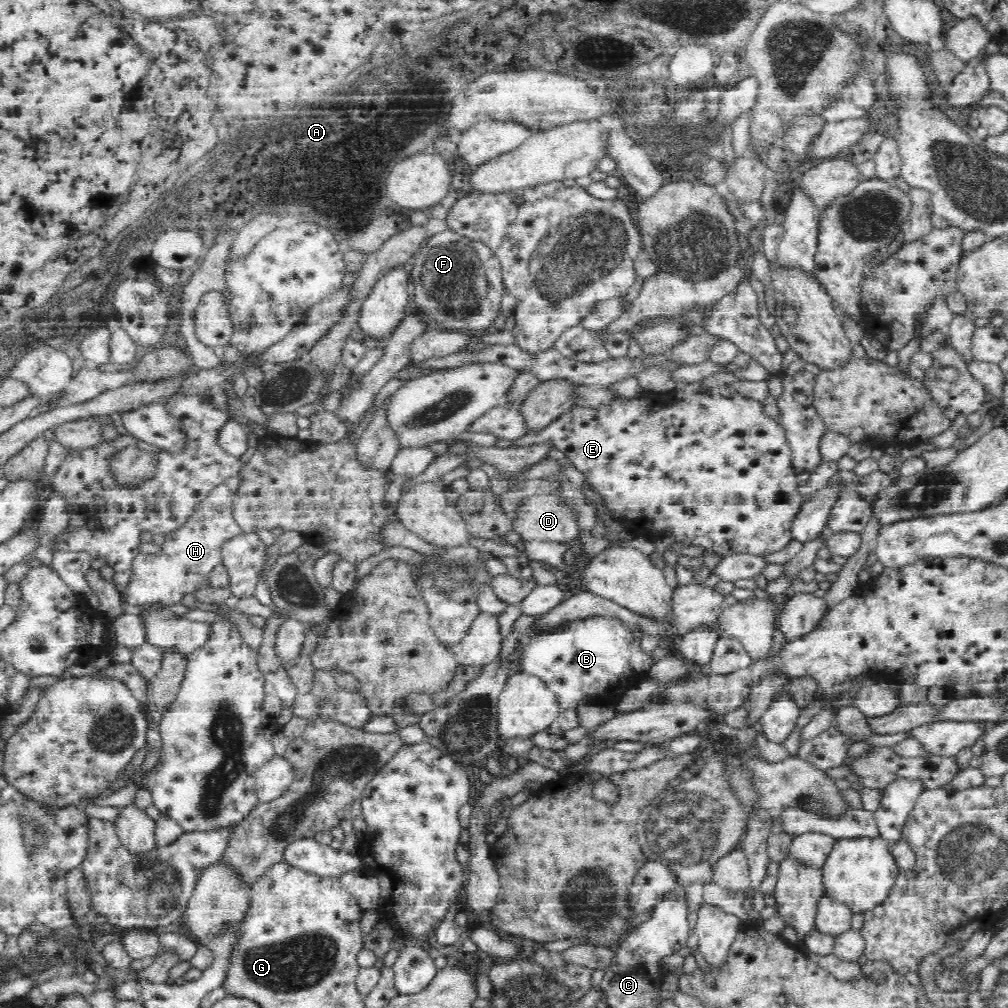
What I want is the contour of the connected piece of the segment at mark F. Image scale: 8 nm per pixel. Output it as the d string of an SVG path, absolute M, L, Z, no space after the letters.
M450 229L438 233L418 250L410 275L412 290L416 290L412 300L424 310L426 318L440 320L442 330L483 330L501 313L502 292L505 290L501 263L483 242L469 241Z

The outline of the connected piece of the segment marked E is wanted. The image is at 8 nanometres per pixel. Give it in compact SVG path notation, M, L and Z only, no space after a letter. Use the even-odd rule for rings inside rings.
M696 381L687 384L683 391L672 391L672 394L674 394L674 400L672 400L670 394L662 394L662 400L664 400L662 404L652 402L652 398L639 396L630 400L622 397L611 408L604 407L600 410L570 408L555 424L552 424L548 429L544 429L539 436L521 436L508 447L517 449L529 447L536 443L555 442L557 449L564 452L576 467L576 470L585 474L586 481L604 498L604 505L620 517L621 523L631 528L636 534L649 537L653 541L665 537L666 534L672 534L676 538L676 542L681 545L704 546L706 552L714 552L721 557L750 554L765 558L773 552L782 550L790 542L792 522L803 504L798 493L798 479L792 472L791 450L785 430L781 428L780 424L765 415L762 410L763 402L754 402L746 398L740 398L740 395L733 395L732 392L728 392L724 383L703 384ZM705 387L711 389L711 395L702 394L701 391Z

